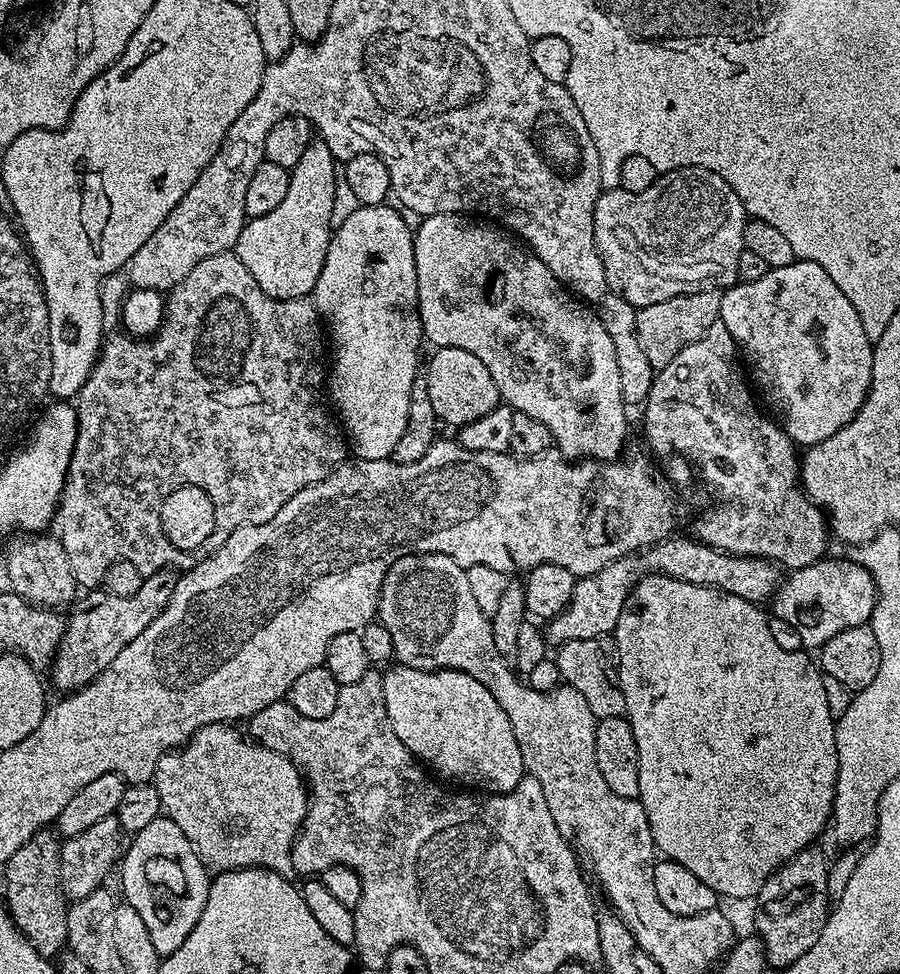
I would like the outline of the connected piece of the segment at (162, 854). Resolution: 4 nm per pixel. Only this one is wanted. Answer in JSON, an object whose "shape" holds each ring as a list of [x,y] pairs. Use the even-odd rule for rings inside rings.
{"shape":[[[161,818],[150,822],[146,830],[135,833],[131,840],[132,845],[129,848],[127,845],[118,864],[120,884],[124,887],[123,899],[134,906],[134,910],[138,910],[142,922],[146,922],[146,930],[150,930],[150,942],[154,942],[154,950],[158,950],[163,958],[174,954],[174,950],[178,950],[178,946],[186,942],[190,930],[194,930],[198,918],[202,918],[202,910],[208,897],[210,872],[198,858],[194,846],[190,846],[190,838],[186,838],[186,834],[182,834],[180,827],[172,820]]]}

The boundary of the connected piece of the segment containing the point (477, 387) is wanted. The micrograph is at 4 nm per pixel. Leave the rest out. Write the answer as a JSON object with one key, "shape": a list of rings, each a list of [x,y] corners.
{"shape":[[[436,348],[433,353],[426,375],[430,406],[434,406],[434,414],[441,425],[469,424],[474,418],[482,418],[482,414],[490,414],[501,403],[500,391],[494,386],[494,378],[490,378],[490,370],[486,370],[470,350]]]}

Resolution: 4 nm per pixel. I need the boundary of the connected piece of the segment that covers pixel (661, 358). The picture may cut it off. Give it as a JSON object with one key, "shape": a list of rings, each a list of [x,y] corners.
{"shape":[[[706,288],[695,292],[687,292],[681,296],[671,296],[662,302],[654,302],[654,306],[646,306],[636,310],[636,329],[638,342],[642,342],[642,354],[650,362],[653,370],[664,368],[678,355],[678,350],[686,350],[690,342],[698,342],[710,326],[720,318],[722,295],[717,289]]]}

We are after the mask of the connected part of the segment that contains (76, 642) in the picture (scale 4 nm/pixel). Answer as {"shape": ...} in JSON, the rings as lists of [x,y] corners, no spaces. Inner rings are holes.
{"shape":[[[172,570],[155,572],[153,576],[144,576],[142,586],[138,594],[129,596],[109,596],[107,594],[88,594],[84,600],[84,605],[66,620],[64,636],[60,640],[60,647],[56,650],[56,655],[50,661],[52,668],[52,684],[60,691],[60,694],[71,694],[80,688],[85,688],[170,602],[172,592],[176,589],[177,573]]]}

